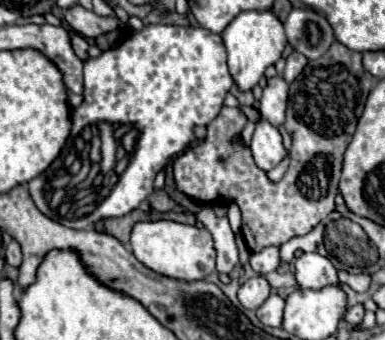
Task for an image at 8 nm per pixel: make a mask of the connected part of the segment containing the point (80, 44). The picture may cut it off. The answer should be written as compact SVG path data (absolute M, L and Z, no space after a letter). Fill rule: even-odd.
M73 33L71 41L73 41L73 49L75 49L77 57L79 57L79 59L83 59L83 61L87 61L87 59L89 59L89 53L87 53L89 43L87 43L87 41L85 41L81 35L77 35L77 33Z

